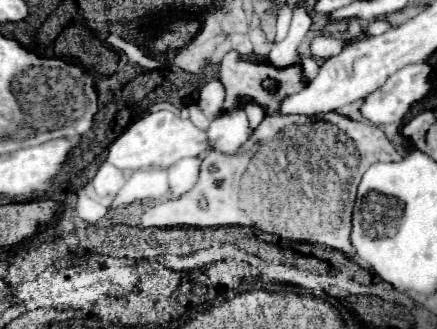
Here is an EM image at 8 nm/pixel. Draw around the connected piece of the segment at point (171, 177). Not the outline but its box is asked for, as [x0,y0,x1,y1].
[168,159,200,197]

